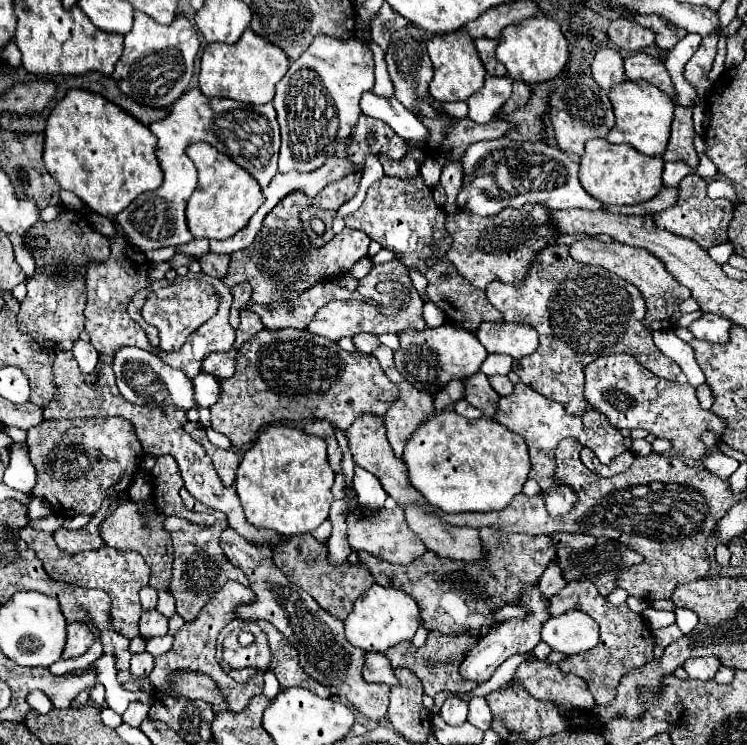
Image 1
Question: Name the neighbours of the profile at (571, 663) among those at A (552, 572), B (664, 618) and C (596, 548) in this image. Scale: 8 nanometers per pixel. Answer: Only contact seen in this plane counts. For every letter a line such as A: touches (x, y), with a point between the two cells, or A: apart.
A: touches (559, 590)
B: touches (645, 622)
C: touches (592, 582)

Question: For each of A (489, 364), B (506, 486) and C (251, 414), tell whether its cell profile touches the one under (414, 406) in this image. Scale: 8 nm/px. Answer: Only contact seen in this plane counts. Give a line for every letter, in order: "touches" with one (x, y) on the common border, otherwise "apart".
A: apart
B: touches (412, 432)
C: touches (390, 380)

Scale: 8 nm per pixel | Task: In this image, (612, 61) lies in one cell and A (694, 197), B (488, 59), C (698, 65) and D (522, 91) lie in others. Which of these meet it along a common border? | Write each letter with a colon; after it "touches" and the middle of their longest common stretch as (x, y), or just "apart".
A: apart
B: apart
C: apart
D: apart

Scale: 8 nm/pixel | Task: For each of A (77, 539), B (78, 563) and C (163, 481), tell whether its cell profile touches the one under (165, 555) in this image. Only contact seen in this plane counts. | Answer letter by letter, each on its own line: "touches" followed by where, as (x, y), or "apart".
A: touches (100, 525)
B: touches (136, 552)
C: touches (158, 509)

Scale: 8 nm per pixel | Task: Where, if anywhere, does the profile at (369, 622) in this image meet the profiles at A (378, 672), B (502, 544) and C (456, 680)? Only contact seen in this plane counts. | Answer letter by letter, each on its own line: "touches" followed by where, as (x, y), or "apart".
A: touches (375, 651)
B: touches (408, 594)
C: touches (397, 644)

